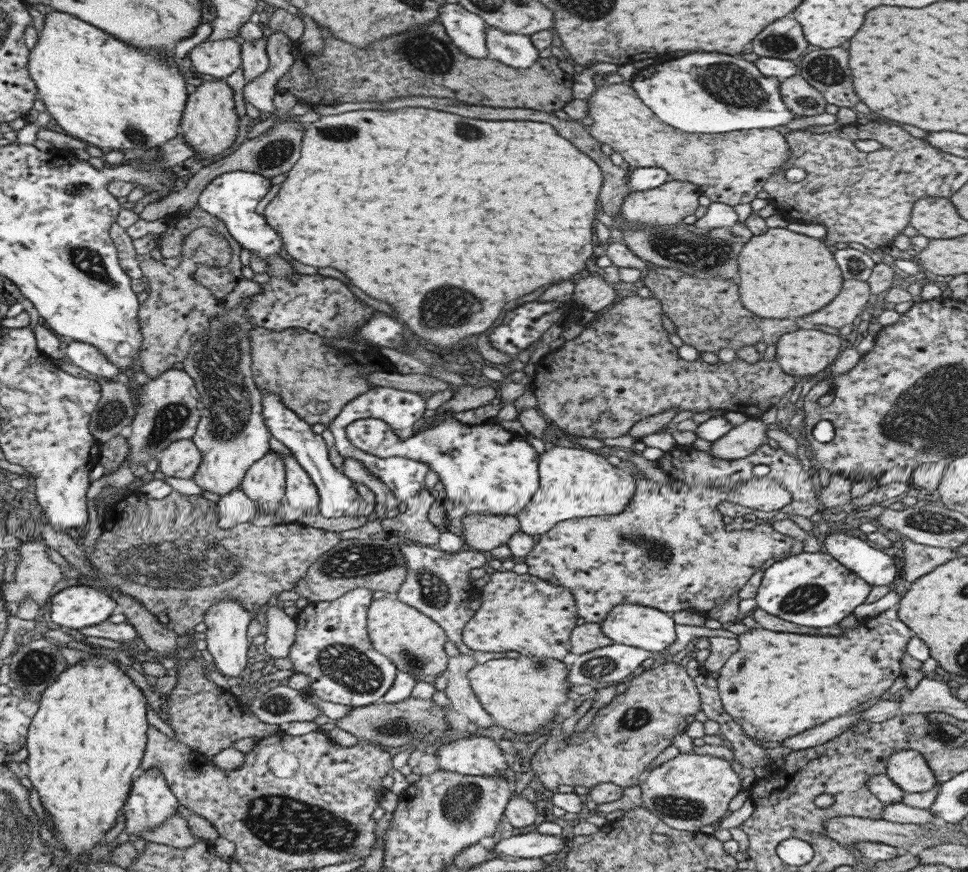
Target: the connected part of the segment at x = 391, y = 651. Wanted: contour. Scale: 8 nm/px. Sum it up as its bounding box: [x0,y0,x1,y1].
[367,594,449,683]

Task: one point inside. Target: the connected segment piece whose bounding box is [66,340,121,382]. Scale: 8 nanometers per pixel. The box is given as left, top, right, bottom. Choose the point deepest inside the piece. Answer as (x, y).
(79, 354)

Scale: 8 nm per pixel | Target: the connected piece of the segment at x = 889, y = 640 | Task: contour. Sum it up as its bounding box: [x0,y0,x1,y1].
[717,606,915,742]

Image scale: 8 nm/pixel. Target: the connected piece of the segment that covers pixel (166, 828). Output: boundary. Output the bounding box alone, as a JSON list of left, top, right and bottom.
[142,815,196,848]

